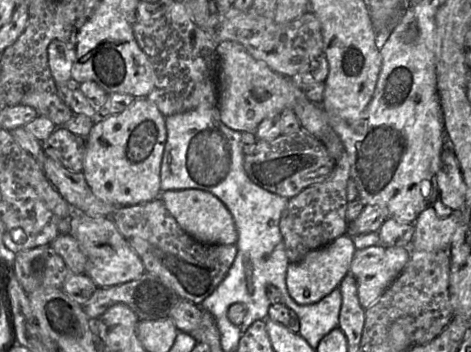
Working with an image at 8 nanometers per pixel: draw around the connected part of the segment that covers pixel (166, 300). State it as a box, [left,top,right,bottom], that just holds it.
[83,271,178,320]

